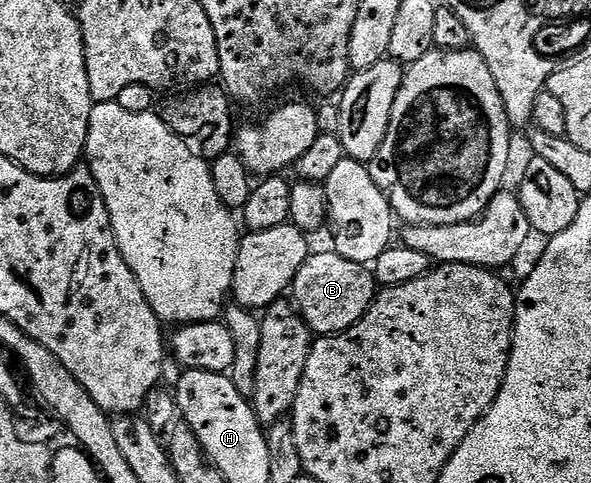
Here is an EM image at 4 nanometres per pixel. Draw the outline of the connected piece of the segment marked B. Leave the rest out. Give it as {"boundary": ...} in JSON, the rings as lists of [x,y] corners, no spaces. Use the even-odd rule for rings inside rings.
{"boundary":[[[332,251],[314,252],[305,260],[303,267],[299,267],[299,275],[295,275],[291,301],[314,334],[332,335],[347,331],[360,321],[378,292],[379,286],[366,266],[343,259],[343,255]]]}

